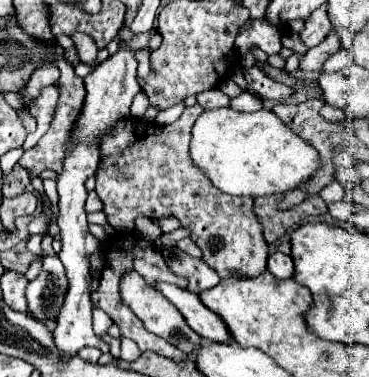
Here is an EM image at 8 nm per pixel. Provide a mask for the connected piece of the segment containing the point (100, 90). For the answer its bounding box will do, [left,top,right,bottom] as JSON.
[54,25,141,361]

